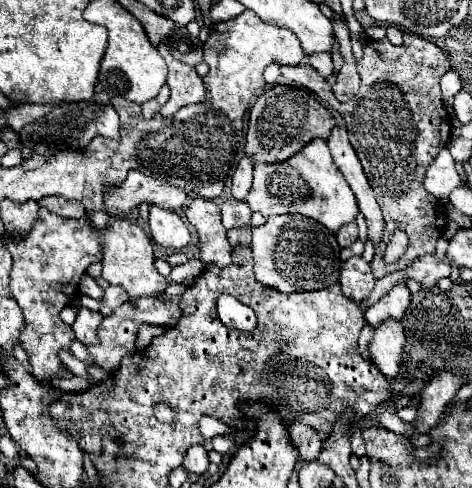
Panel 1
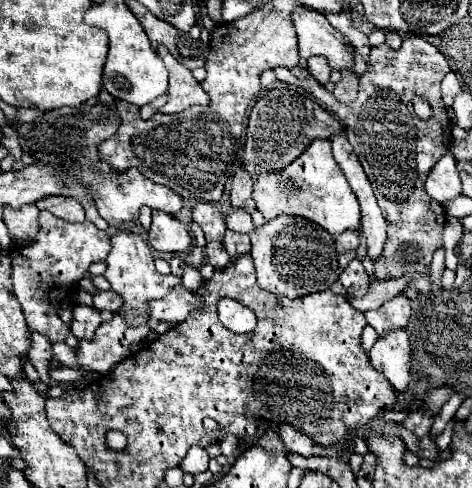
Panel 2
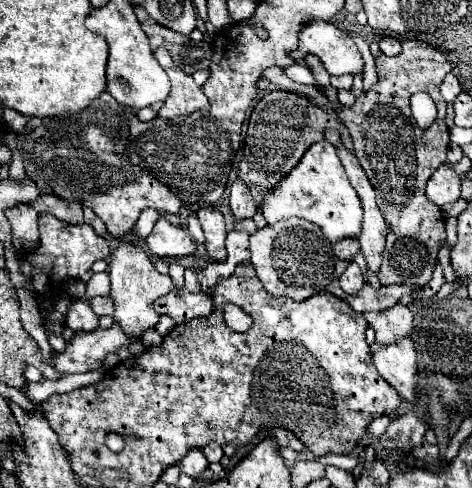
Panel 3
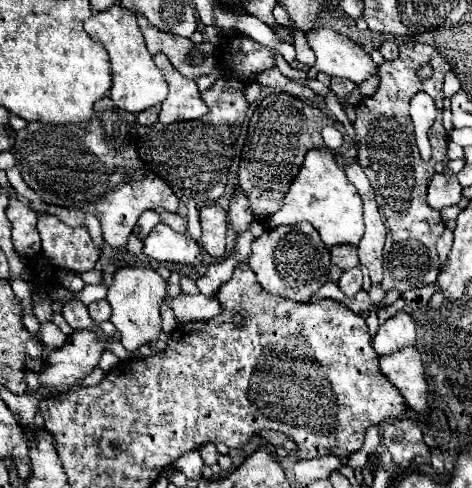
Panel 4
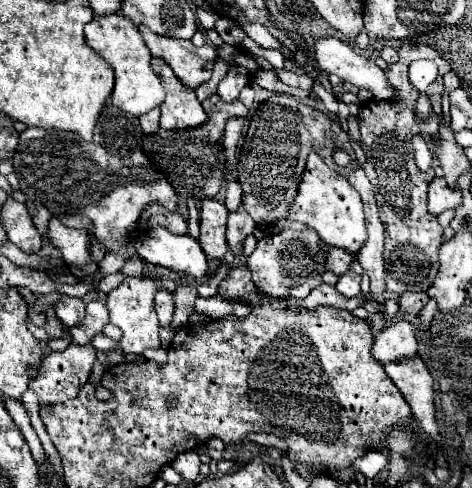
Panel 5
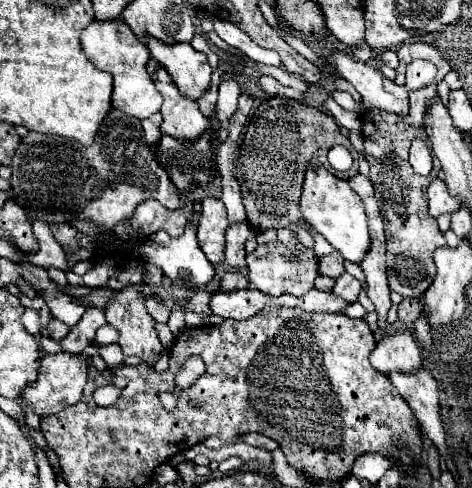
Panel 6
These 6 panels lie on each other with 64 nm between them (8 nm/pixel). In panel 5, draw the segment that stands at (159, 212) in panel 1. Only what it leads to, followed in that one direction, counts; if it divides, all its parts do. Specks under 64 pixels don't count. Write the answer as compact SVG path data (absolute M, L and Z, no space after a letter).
M156 226L146 230L140 238L136 238L134 244L138 256L152 264L186 272L194 278L200 278L208 272L208 260L200 244L188 234L176 236L166 228Z

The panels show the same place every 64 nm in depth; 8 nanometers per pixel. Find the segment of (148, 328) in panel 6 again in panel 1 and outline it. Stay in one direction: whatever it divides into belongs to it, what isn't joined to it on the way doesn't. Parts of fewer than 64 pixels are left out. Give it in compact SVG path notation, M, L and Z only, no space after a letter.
M116 218L106 228L98 228L90 220L90 226L102 240L102 278L110 284L120 284L128 292L130 300L136 300L138 296L152 296L156 292L164 292L170 282L184 282L186 278L196 278L204 270L204 264L198 258L192 258L190 262L173 267L168 278L164 278L154 268L152 238L146 234L142 226L134 224L128 218Z

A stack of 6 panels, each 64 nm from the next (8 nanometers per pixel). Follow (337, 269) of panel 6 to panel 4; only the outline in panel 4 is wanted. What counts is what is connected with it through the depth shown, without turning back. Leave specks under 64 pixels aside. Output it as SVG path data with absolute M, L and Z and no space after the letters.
M338 244L330 248L330 256L332 262L340 268L352 268L358 266L358 256L356 256L356 246L348 246L348 244Z

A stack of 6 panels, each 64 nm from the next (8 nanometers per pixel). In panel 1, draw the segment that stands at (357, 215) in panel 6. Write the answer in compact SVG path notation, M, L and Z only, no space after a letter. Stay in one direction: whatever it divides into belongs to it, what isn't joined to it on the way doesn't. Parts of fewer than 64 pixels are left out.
M322 138L312 140L312 144L306 144L300 152L296 152L296 156L290 156L280 164L256 164L254 184L246 196L246 202L252 212L260 212L266 218L274 214L296 212L314 218L330 232L336 232L342 224L352 222L358 214L356 198L352 196L344 176L340 176L340 170L330 156L328 144Z

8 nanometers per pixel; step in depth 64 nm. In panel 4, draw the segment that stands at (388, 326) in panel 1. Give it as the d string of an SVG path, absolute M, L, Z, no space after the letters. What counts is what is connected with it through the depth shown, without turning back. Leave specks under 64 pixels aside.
M414 346L400 348L400 352L392 352L392 356L380 356L380 372L400 390L412 410L420 414L426 412L428 384L420 352Z

